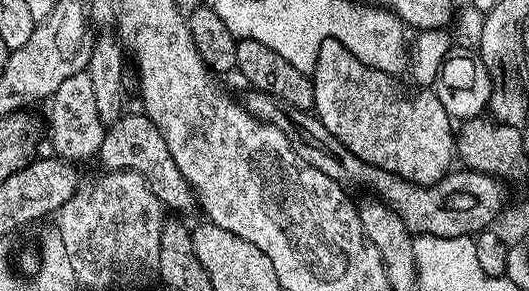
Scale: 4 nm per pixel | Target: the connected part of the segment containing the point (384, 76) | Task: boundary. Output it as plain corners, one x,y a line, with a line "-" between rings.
325,39
315,52
315,72
310,74
310,78
313,83
315,116
325,123
325,127
329,127
329,131
346,149
353,151
353,155
415,185
432,185
440,177
447,176
447,153
456,152
457,141
454,136
447,137
449,118
435,91
412,87
410,84
402,85
398,76
361,63
335,39

